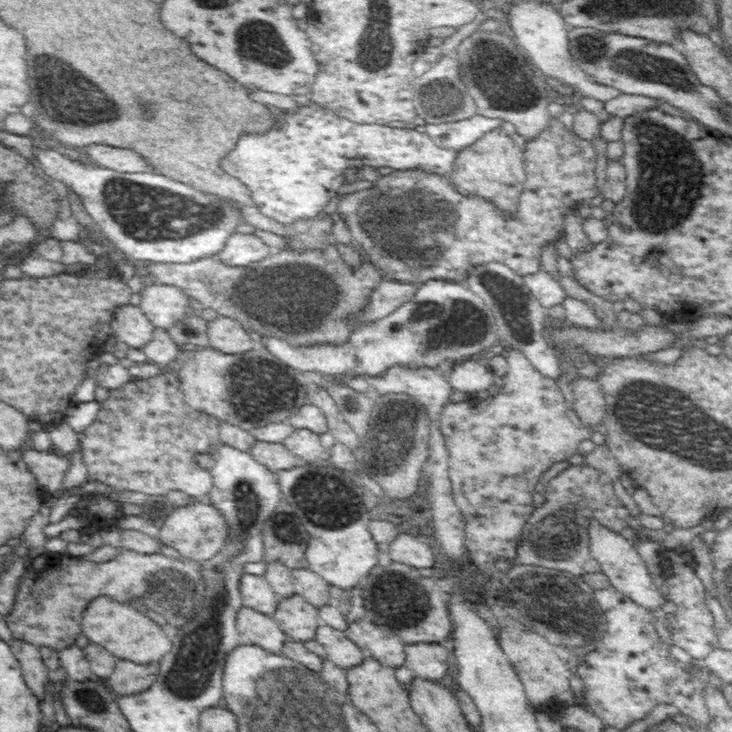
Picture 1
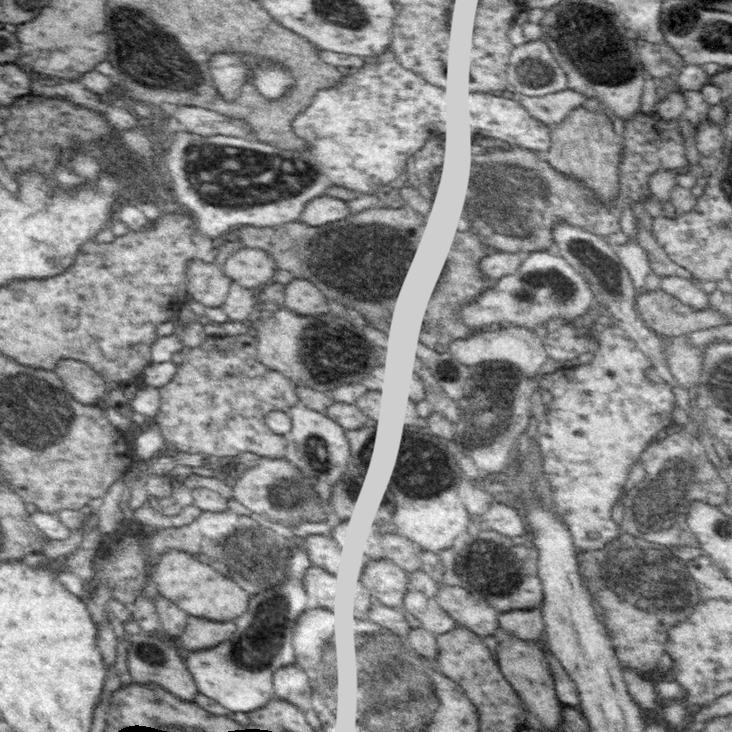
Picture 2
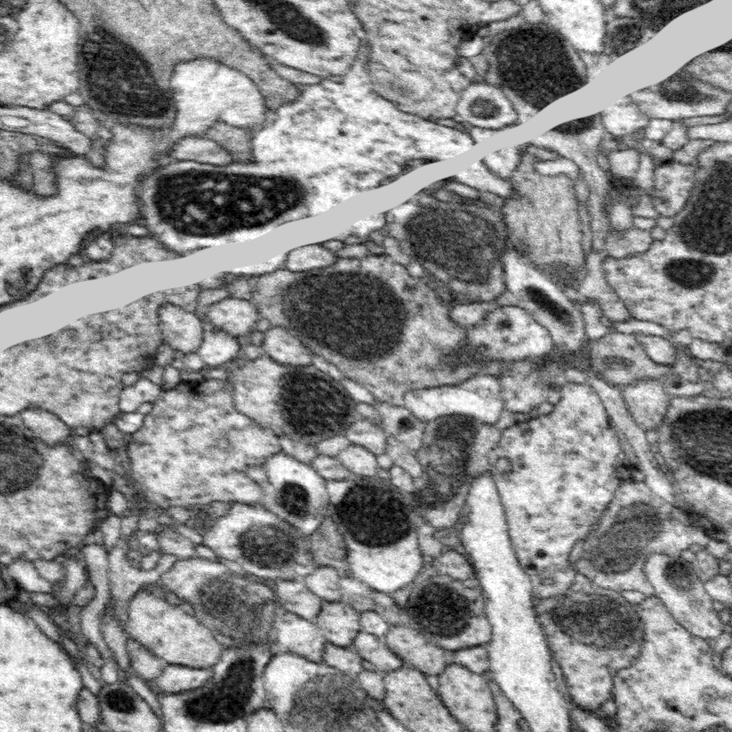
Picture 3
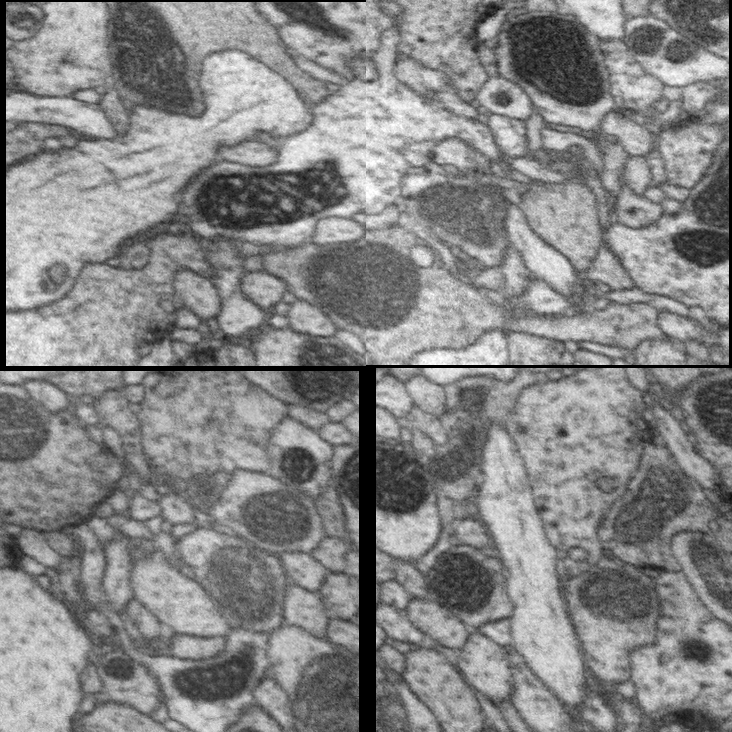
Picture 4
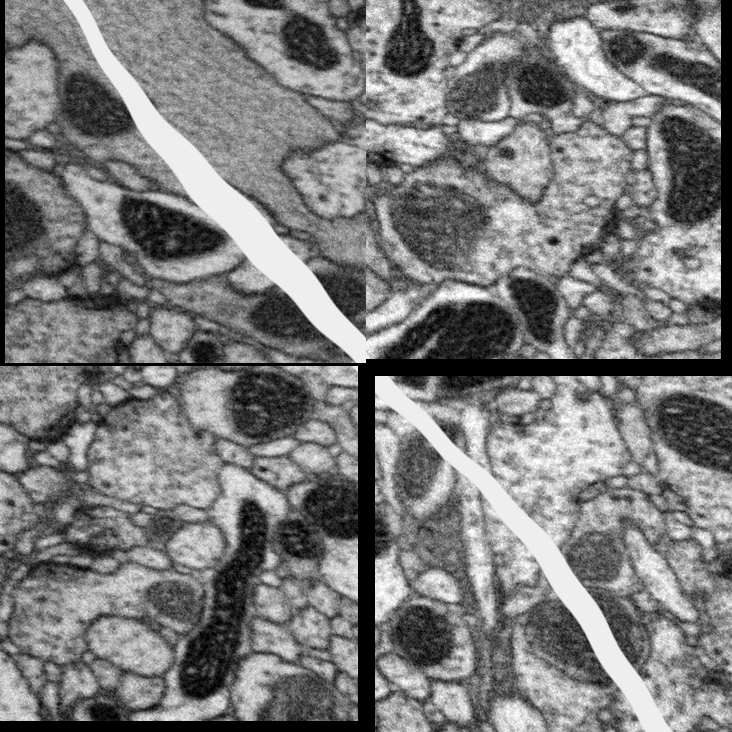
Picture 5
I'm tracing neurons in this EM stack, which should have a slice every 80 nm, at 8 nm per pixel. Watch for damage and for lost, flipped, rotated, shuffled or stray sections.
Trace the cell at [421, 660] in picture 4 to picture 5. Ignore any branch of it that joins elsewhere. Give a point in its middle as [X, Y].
[402, 724]

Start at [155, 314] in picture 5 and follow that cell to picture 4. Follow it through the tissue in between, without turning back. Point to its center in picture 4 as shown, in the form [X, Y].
[266, 289]

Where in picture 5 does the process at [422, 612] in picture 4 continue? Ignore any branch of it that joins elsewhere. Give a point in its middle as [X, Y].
[406, 676]

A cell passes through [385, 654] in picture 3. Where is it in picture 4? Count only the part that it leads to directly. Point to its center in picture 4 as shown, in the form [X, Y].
[395, 621]

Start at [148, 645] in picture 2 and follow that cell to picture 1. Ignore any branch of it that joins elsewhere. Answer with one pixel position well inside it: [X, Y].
[91, 704]

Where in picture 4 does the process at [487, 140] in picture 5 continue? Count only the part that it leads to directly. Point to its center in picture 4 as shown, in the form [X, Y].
[510, 134]

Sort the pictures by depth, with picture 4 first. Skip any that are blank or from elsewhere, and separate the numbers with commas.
4, 3, 2, 1, 5

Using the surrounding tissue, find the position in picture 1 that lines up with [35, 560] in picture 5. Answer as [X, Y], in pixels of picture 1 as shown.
[35, 549]

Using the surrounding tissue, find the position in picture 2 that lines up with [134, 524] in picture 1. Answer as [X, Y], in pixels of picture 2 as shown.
[212, 488]

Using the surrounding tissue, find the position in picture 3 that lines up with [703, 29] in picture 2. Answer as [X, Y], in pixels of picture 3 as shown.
[668, 84]

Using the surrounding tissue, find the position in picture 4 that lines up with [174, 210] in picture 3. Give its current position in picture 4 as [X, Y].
[208, 208]

